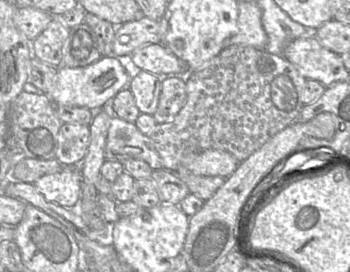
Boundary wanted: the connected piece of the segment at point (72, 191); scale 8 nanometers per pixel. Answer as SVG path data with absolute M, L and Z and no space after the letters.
M63 166L57 172L43 175L33 185L47 201L77 209L82 192L79 167Z

